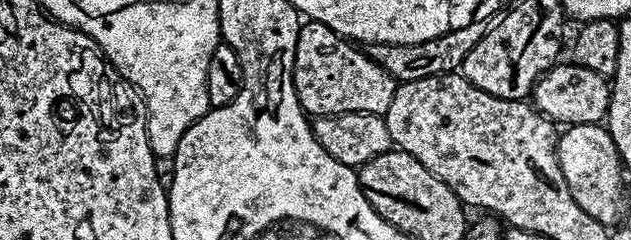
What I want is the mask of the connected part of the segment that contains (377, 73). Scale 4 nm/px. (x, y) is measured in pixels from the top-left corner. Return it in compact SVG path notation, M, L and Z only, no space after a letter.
M303 21L298 28L296 40L296 56L294 57L294 87L302 109L310 116L324 114L347 114L348 112L368 112L369 114L385 115L388 104L392 104L392 96L396 89L394 78L380 68L361 49L354 48L355 43L345 40L335 33L334 27L319 22Z

